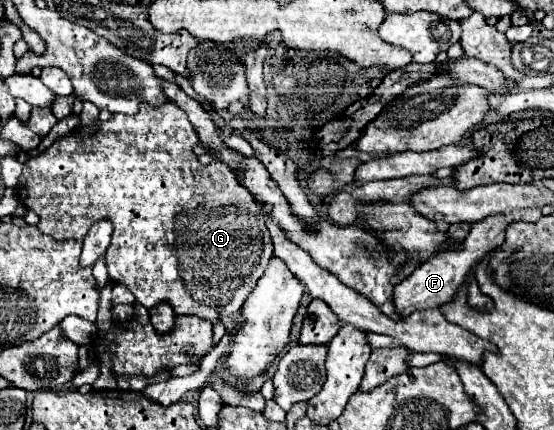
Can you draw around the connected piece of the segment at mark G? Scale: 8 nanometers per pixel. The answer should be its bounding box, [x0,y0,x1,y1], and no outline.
[16,102,272,322]

